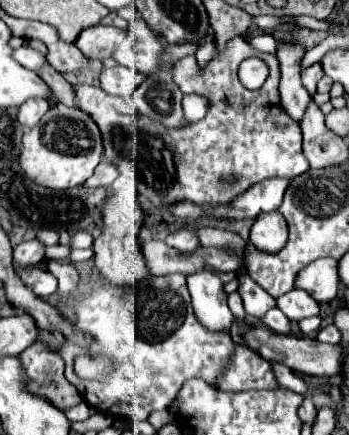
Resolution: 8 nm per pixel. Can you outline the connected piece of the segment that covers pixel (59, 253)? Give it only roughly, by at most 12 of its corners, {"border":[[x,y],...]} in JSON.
{"border":[[45,247],[47,259],[67,261],[69,247]]}

